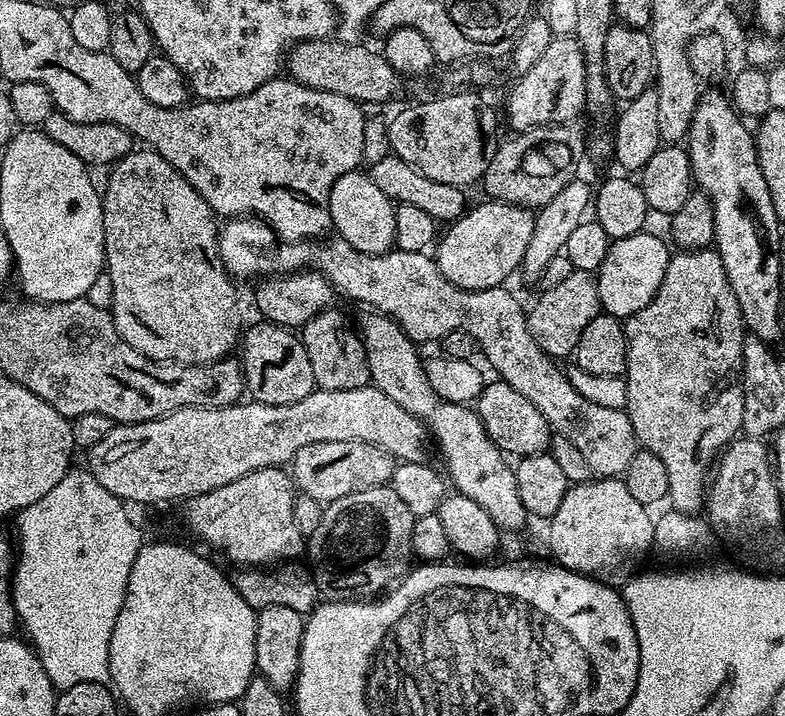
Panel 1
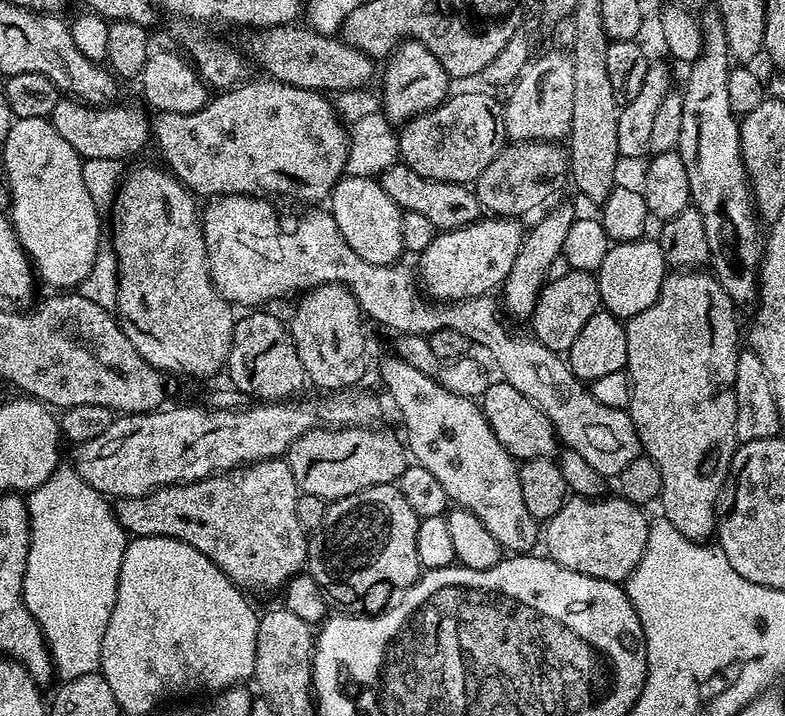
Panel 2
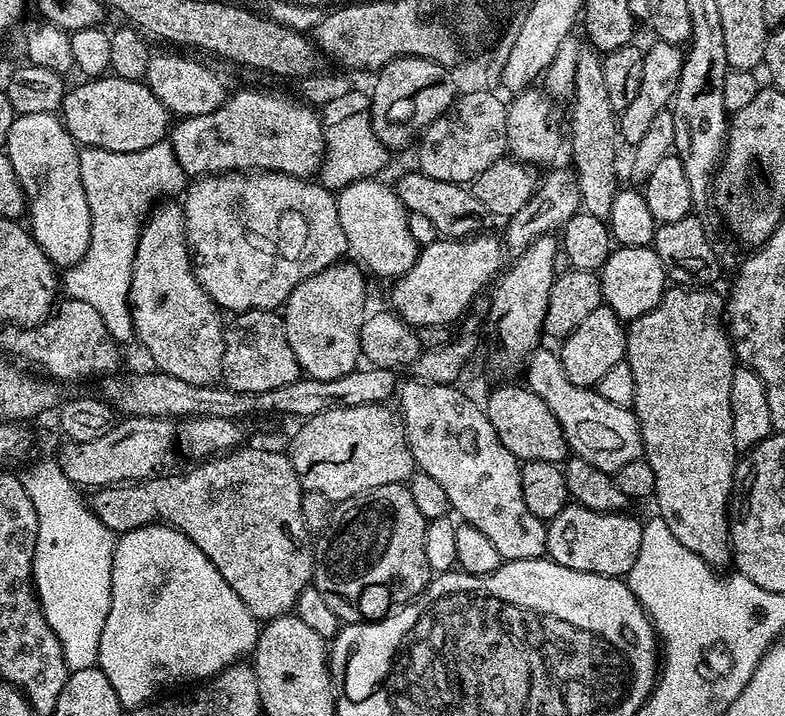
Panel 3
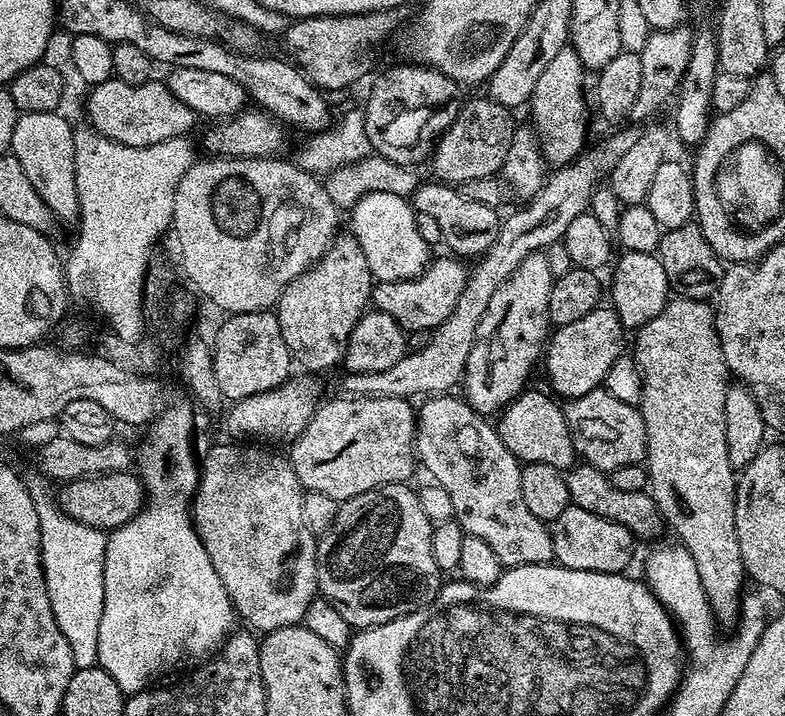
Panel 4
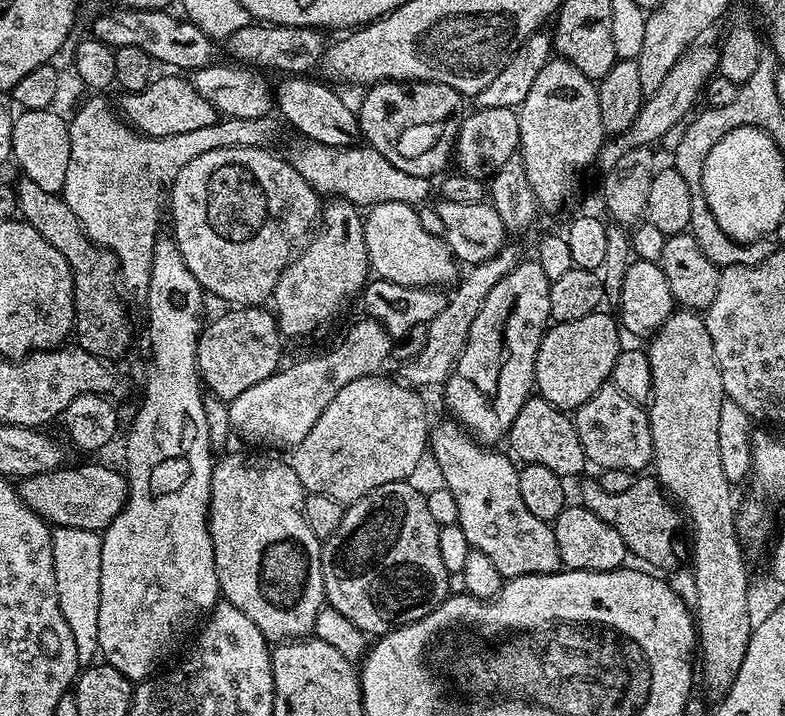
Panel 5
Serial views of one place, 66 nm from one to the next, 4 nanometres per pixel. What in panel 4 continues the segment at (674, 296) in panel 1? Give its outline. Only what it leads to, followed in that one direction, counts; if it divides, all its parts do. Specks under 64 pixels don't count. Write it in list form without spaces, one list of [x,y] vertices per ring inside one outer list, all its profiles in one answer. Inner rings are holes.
[[[689,296],[669,299],[657,316],[635,329],[636,365],[640,371],[642,394],[639,410],[646,426],[648,455],[646,467],[650,494],[660,511],[660,519],[676,531],[675,539],[694,558],[702,590],[717,621],[735,621],[740,615],[746,573],[742,550],[738,550],[736,529],[736,482],[730,456],[726,454],[725,401],[730,373],[716,329],[716,314],[708,300],[691,300]]]

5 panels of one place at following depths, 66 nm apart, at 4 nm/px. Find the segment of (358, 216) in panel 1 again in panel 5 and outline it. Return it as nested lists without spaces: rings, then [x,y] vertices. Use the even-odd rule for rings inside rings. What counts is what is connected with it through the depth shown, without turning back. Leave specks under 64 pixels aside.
[[[396,201],[373,204],[364,216],[364,237],[371,271],[379,279],[411,288],[451,285],[457,279],[456,257],[441,237],[427,233],[413,205]]]

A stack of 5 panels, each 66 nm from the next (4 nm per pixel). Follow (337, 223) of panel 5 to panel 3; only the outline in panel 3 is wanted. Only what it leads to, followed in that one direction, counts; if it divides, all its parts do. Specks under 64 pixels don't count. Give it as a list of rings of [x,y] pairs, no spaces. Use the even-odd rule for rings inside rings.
[[[341,262],[306,278],[282,306],[286,342],[309,380],[333,380],[355,372],[361,363],[360,331],[366,317],[368,284],[359,263]]]

